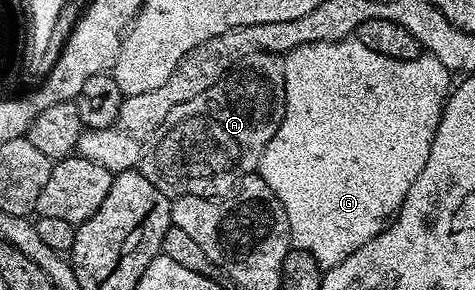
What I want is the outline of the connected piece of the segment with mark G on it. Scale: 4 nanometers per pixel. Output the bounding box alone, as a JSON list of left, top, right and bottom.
[257,37,453,269]

